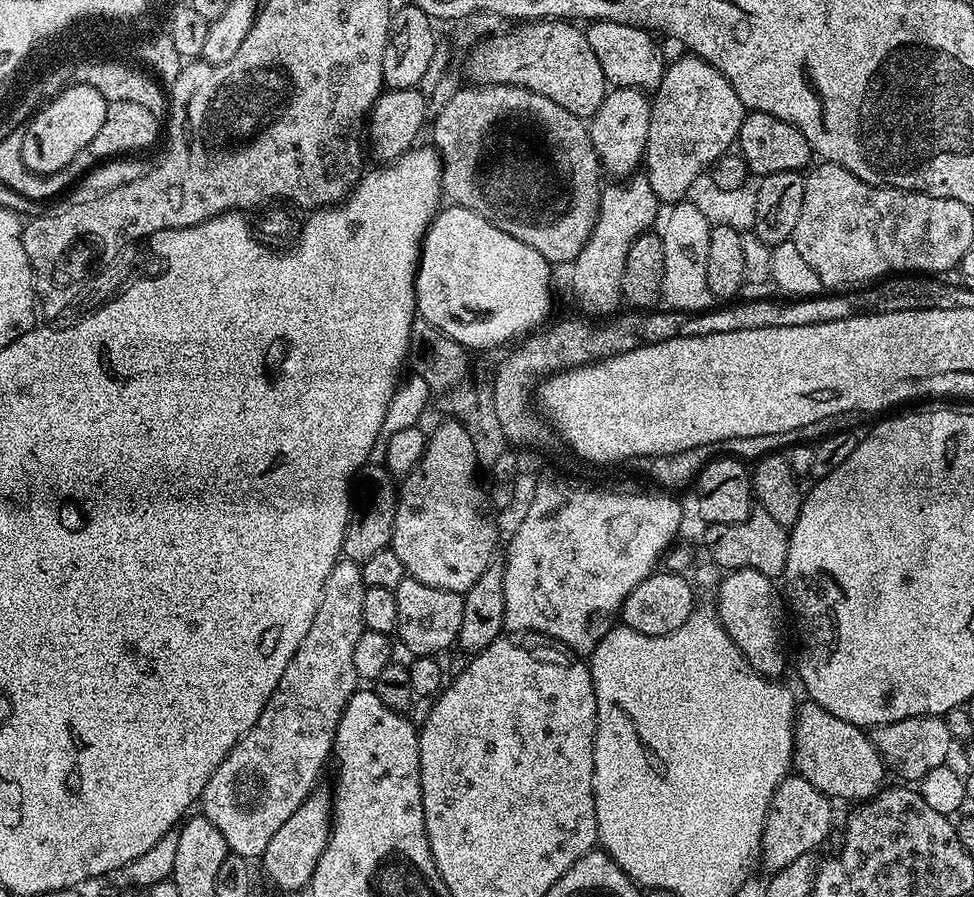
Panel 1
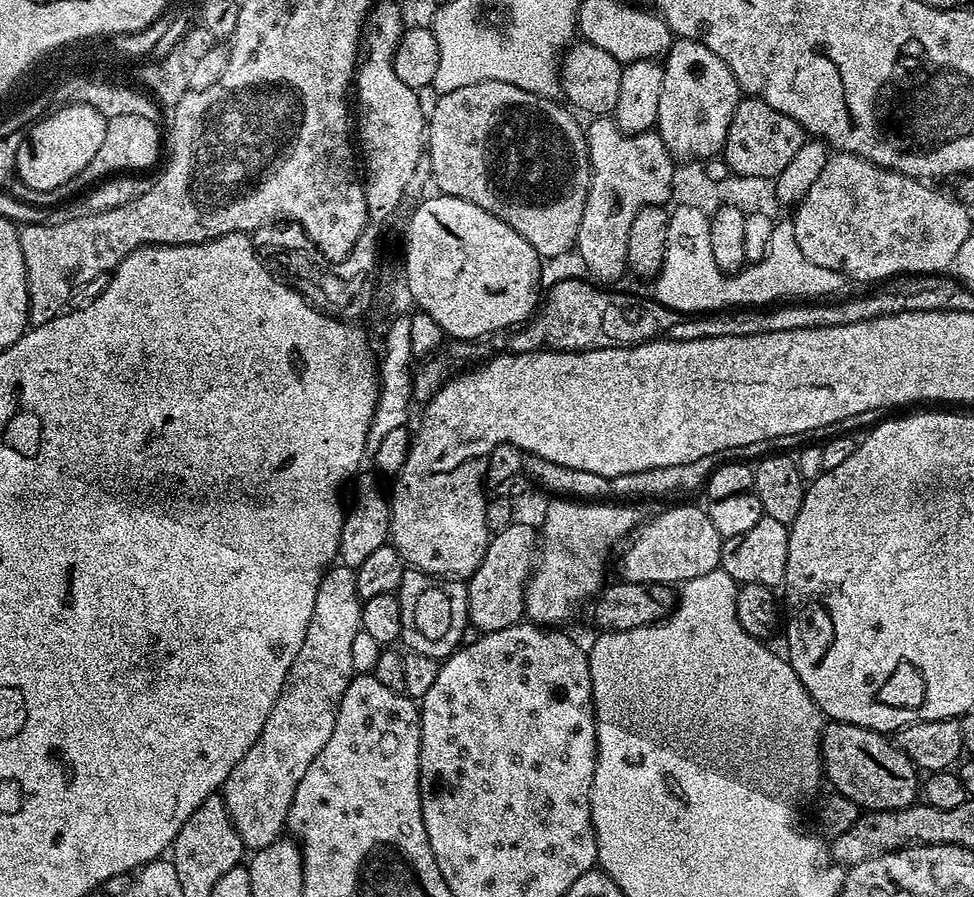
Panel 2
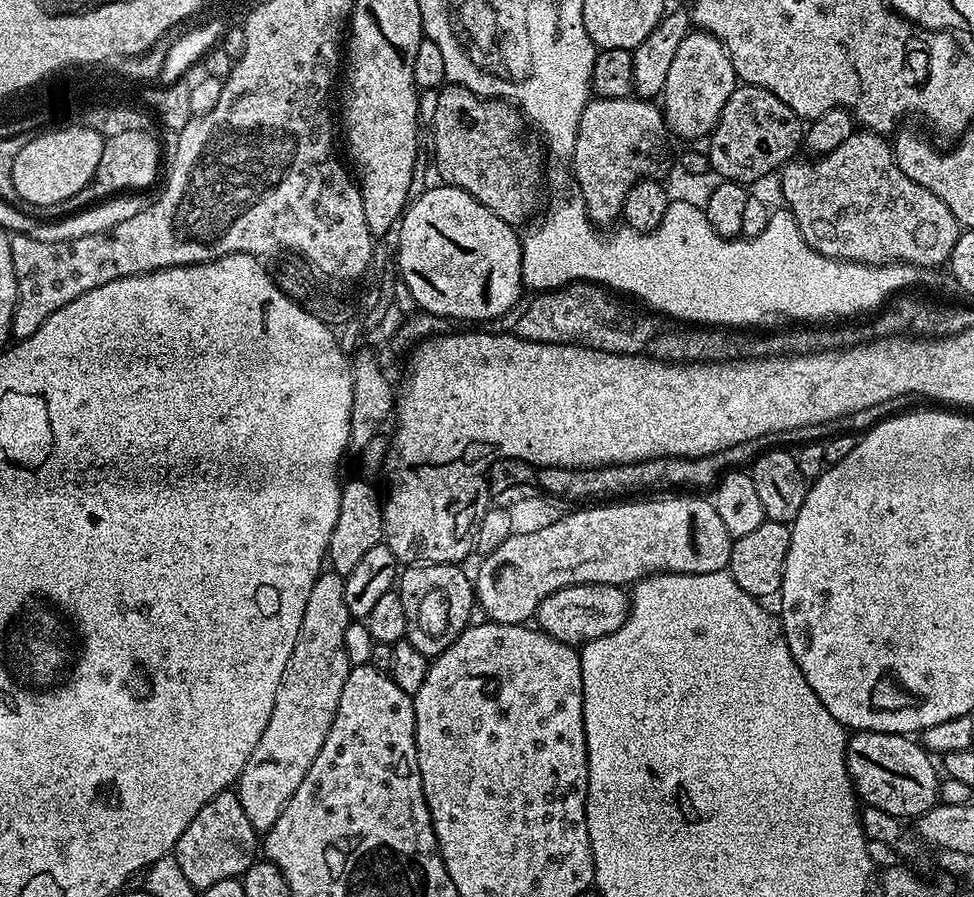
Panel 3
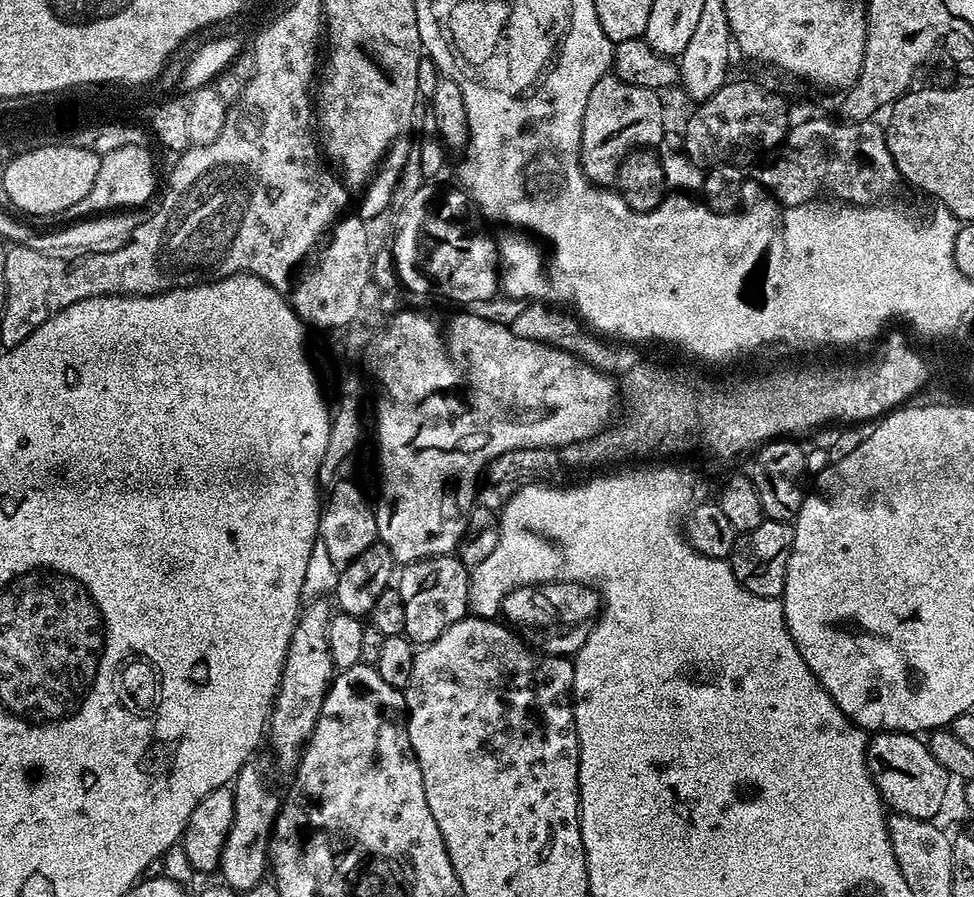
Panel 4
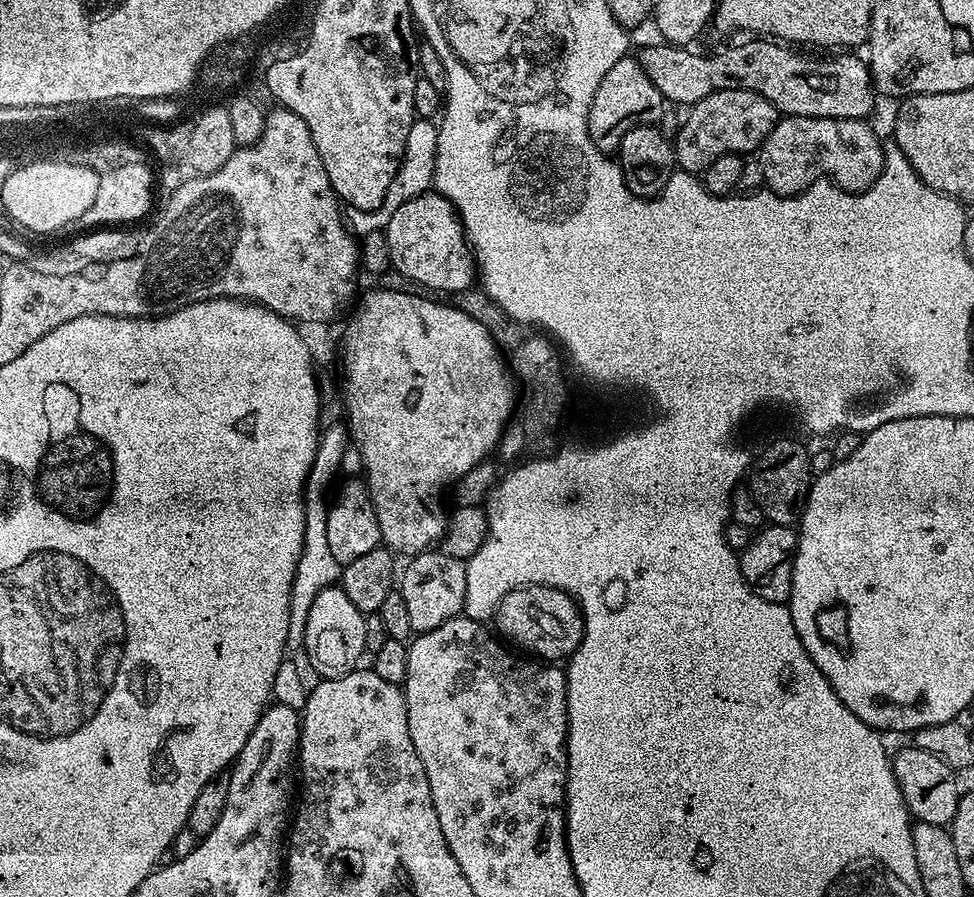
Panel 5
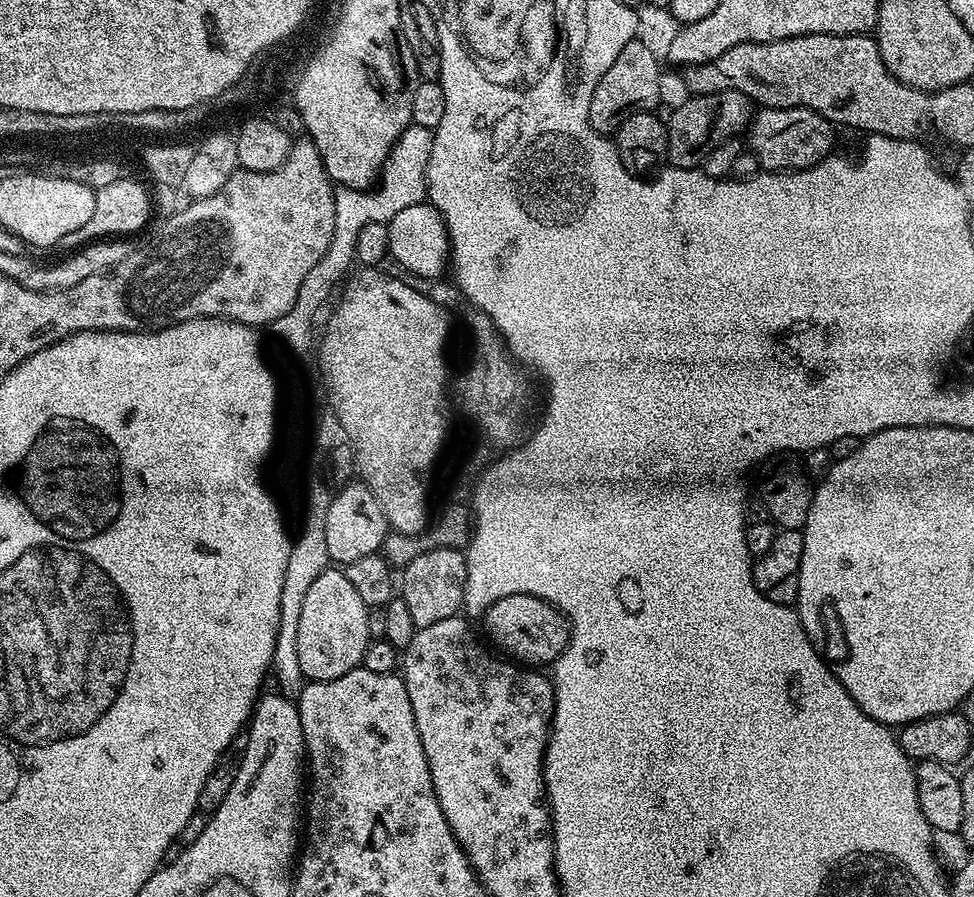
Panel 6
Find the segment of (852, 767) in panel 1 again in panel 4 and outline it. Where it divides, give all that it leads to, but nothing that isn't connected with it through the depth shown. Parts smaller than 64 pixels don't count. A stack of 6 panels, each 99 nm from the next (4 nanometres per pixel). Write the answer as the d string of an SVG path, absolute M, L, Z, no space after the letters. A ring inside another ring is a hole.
M877 732L868 742L868 769L874 786L885 805L892 812L901 812L919 820L937 819L948 796L950 777L947 770L938 766L927 743L911 732Z

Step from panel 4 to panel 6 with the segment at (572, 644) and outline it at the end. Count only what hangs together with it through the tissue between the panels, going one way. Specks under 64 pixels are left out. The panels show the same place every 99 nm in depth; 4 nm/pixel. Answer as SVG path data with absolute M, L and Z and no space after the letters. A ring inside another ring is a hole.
M510 594L506 598L498 598L494 606L484 611L482 623L489 638L501 648L501 653L528 666L551 665L568 647L570 629L564 613L530 594Z

